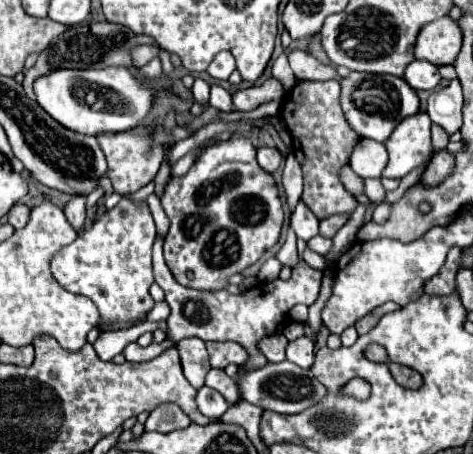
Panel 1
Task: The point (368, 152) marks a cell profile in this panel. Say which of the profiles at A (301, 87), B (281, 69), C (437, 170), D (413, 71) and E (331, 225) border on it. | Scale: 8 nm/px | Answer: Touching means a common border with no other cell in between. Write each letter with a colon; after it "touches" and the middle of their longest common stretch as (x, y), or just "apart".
A: touches (351, 150)
B: apart
C: apart
D: apart
E: apart

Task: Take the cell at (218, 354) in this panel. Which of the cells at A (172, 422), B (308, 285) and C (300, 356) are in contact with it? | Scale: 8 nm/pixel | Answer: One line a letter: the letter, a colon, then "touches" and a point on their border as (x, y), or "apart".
A: apart
B: touches (238, 344)
C: apart

